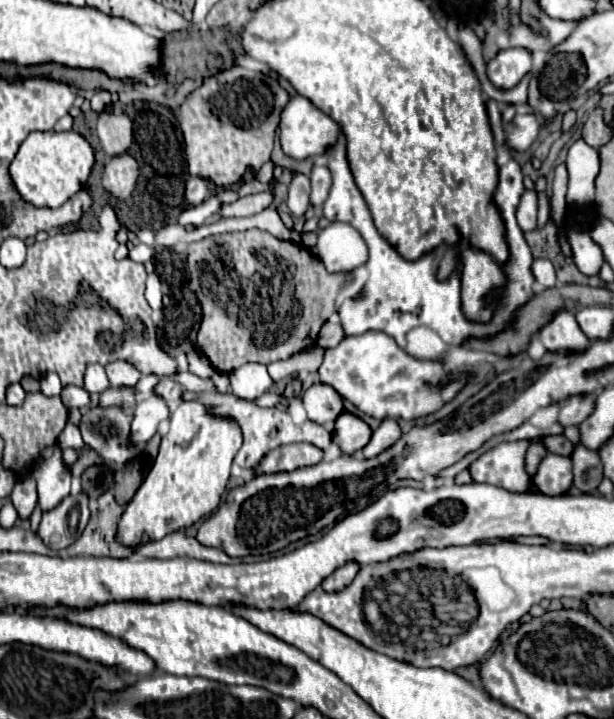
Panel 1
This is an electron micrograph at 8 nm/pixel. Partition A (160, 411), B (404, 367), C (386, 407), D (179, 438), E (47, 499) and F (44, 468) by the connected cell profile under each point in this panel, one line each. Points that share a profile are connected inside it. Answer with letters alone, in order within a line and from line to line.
A
B C
D
E F

